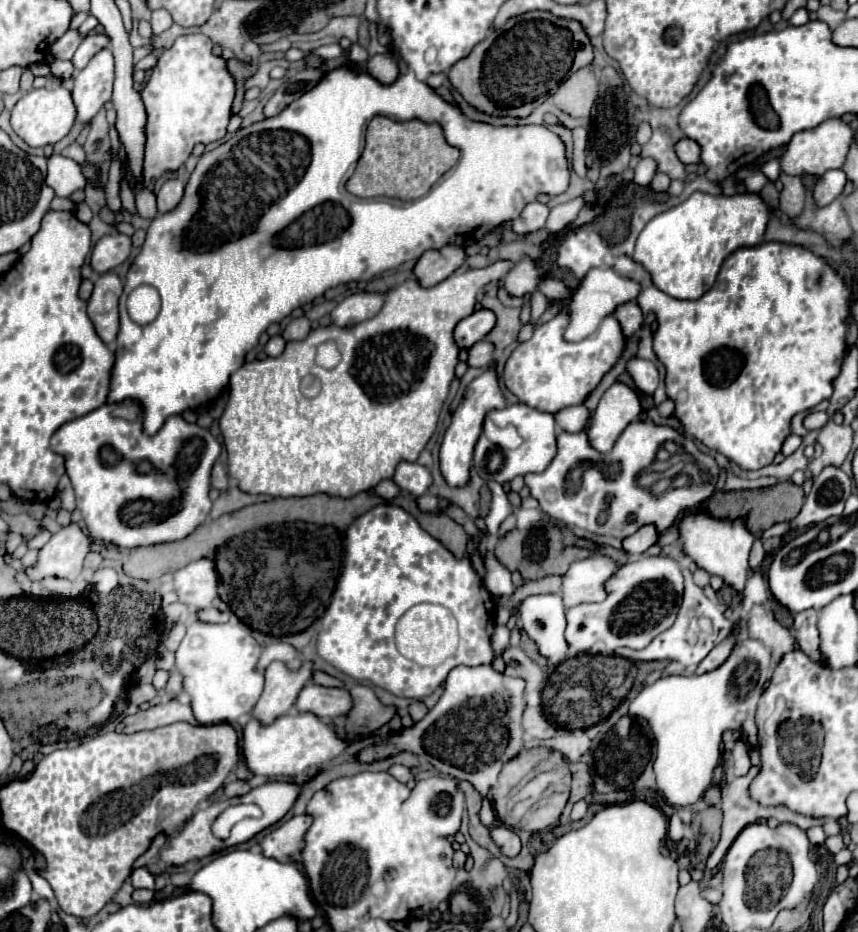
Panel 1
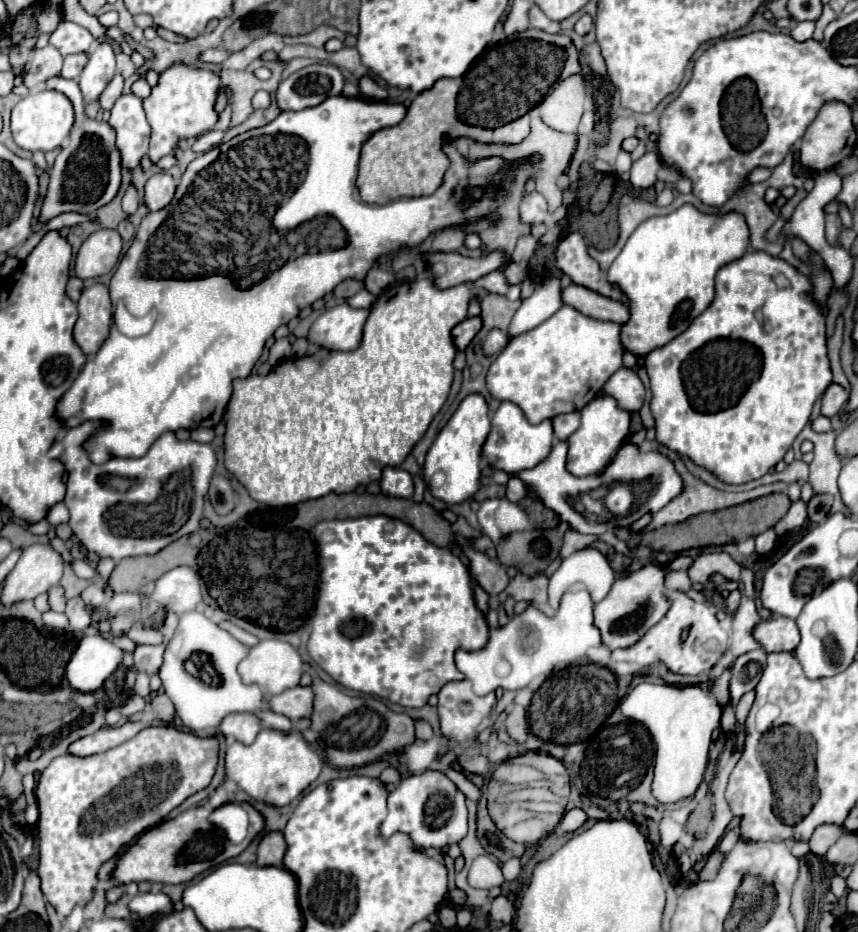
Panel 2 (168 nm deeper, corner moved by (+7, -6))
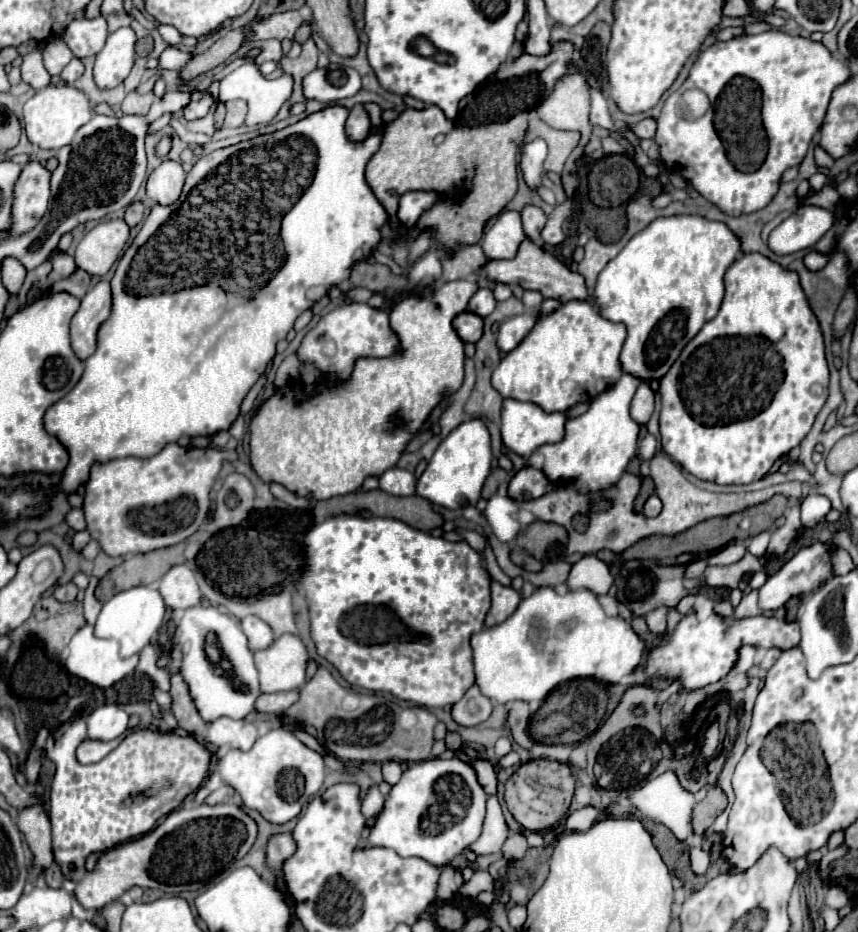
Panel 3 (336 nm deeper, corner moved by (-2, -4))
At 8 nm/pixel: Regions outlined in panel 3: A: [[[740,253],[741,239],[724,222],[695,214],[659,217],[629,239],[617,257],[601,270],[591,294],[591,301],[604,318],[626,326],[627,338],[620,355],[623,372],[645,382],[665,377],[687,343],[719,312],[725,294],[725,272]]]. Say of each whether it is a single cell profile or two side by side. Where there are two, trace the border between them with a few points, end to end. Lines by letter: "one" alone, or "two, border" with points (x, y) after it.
A: one

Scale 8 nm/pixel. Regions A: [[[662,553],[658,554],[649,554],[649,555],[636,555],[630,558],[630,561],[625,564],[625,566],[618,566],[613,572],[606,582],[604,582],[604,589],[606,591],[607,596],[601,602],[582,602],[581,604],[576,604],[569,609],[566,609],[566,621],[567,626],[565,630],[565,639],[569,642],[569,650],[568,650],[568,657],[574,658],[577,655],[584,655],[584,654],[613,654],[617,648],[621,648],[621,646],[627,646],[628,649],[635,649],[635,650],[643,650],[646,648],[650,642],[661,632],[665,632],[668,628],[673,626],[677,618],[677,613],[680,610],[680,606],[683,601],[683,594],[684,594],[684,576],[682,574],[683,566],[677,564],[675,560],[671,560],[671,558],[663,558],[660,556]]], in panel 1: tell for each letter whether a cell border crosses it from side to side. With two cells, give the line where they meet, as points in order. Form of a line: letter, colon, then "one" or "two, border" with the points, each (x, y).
A: one

